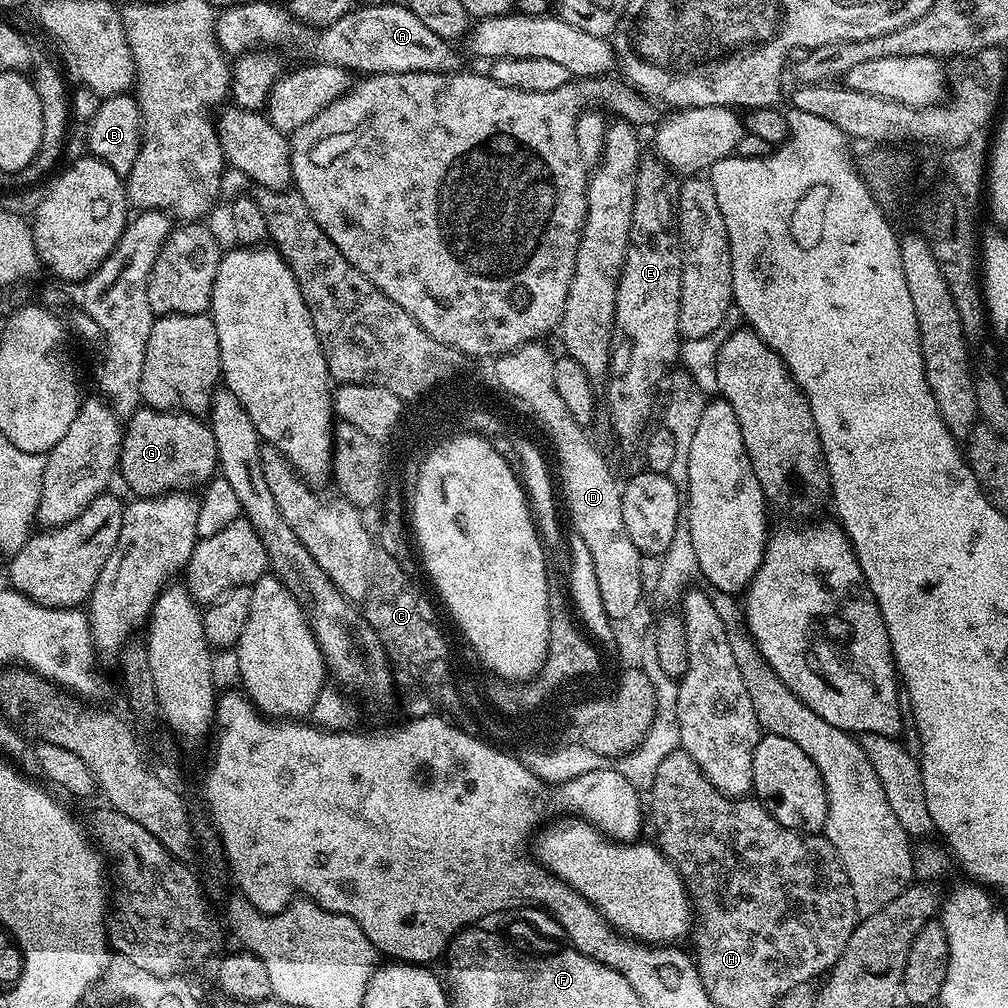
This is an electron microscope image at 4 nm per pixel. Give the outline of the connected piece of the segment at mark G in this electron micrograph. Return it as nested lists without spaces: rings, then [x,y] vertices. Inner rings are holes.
[[[147,406],[137,408],[127,417],[122,428],[118,476],[124,479],[133,497],[196,490],[207,484],[217,472],[218,446],[214,446],[212,428],[201,417]]]

